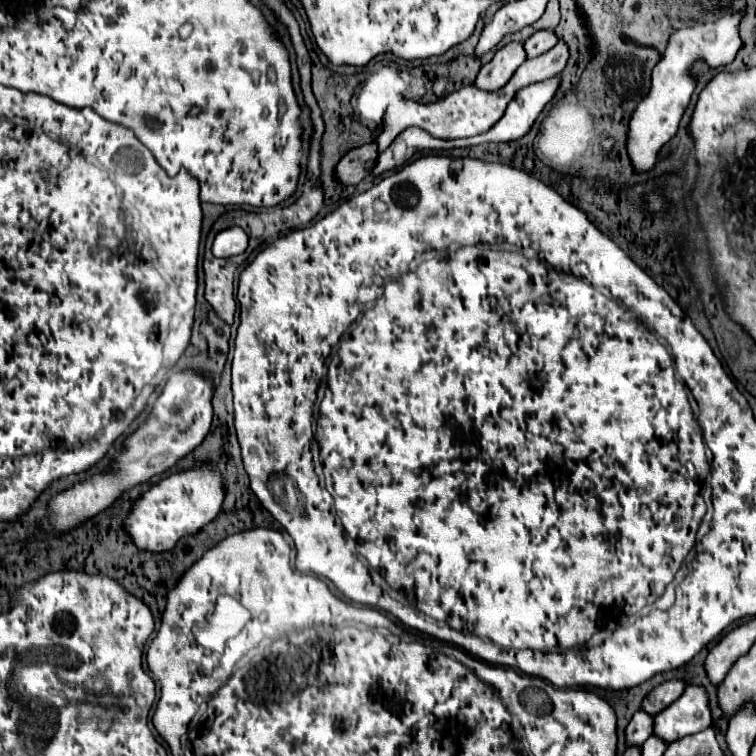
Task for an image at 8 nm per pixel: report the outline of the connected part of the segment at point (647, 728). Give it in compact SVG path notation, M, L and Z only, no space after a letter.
M642 709L636 711L626 727L628 745L642 745L652 733L654 733L654 715L644 713Z

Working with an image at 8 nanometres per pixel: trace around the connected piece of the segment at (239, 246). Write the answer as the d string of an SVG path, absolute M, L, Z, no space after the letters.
M228 227L216 235L212 251L216 257L232 257L244 253L246 247L248 247L246 231L240 227Z

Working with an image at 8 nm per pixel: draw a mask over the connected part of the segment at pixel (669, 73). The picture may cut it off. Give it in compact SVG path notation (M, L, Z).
M734 13L714 23L680 29L670 37L664 57L658 61L658 65L652 71L652 89L648 97L640 101L640 105L636 107L636 113L632 113L632 121L628 123L630 125L628 155L638 171L652 169L660 147L676 135L680 119L686 107L690 105L692 93L698 83L692 73L694 61L704 61L710 69L718 69L734 61L738 49L742 47L738 37L738 21L740 21L740 13Z

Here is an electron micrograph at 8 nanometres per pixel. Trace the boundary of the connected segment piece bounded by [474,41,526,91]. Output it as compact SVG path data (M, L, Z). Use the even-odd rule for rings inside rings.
M510 41L504 47L500 47L492 61L486 63L478 77L476 77L476 87L486 89L486 91L494 91L506 85L506 81L514 75L514 71L524 63L526 59L526 51L524 45L520 41Z

